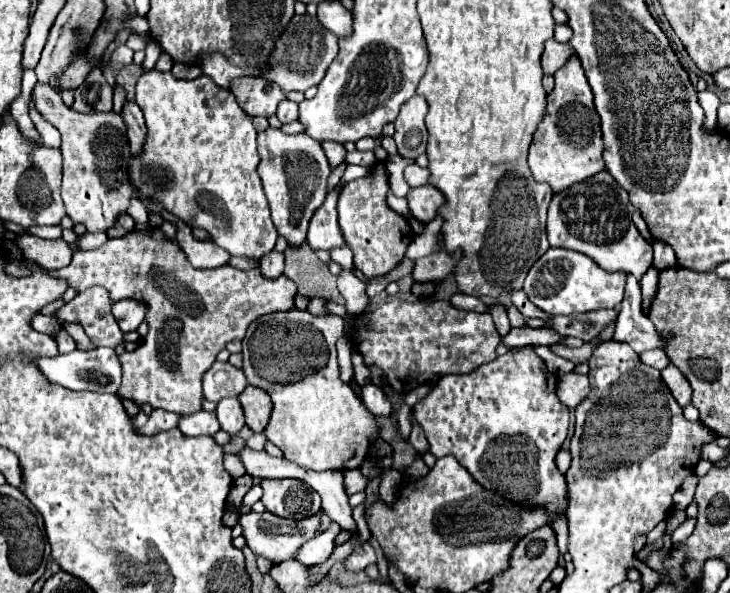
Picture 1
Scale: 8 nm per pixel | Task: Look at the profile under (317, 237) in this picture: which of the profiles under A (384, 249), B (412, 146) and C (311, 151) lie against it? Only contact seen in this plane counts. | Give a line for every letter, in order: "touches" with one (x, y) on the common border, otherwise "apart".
A: touches (337, 218)
B: apart
C: touches (314, 214)

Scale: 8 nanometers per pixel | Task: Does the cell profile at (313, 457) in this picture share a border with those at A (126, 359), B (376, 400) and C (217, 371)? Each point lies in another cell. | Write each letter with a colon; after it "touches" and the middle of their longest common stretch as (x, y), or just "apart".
A: touches (262, 316)
B: touches (367, 408)
C: touches (245, 375)

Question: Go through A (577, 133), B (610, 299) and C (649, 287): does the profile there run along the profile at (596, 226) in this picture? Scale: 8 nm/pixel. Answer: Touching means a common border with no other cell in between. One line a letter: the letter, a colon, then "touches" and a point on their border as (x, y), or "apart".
A: touches (579, 181)
B: touches (589, 258)
C: touches (644, 272)

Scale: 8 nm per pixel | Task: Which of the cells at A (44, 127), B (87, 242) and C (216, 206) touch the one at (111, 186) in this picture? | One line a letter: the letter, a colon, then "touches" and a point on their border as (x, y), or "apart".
A: touches (47, 120)
B: touches (97, 230)
C: touches (128, 175)

